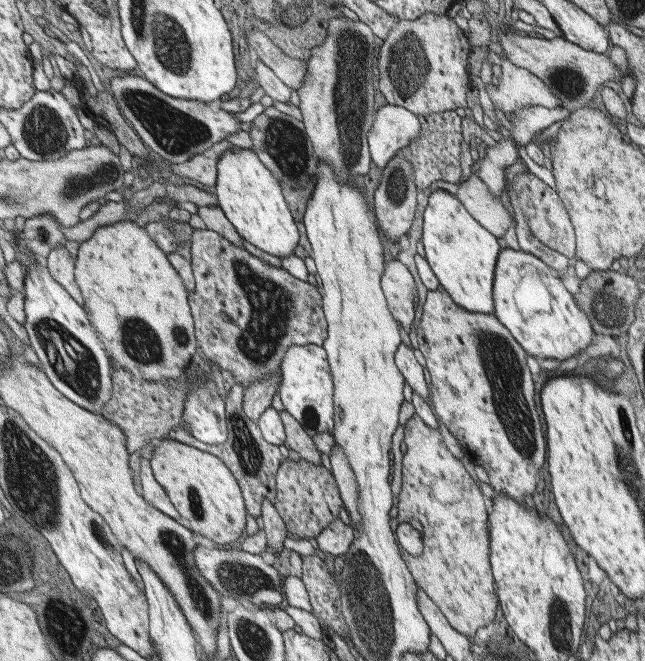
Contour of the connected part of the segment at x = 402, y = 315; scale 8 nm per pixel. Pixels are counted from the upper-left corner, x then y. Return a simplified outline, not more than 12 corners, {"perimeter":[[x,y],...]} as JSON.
{"perimeter":[[397,259],[379,284],[389,314],[406,332],[415,320],[413,276]]}

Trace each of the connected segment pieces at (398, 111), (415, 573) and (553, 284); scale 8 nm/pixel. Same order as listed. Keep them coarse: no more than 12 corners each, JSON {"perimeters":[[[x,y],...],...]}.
{"perimeters":[[[386,104],[366,134],[370,160],[383,169],[419,134],[416,115]],[[404,426],[395,527],[453,630],[499,620],[491,499],[443,432]],[[497,256],[493,316],[536,359],[565,360],[591,326],[555,270]]]}

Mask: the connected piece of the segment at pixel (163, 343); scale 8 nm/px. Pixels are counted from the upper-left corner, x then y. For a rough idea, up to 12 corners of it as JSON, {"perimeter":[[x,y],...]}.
{"perimeter":[[135,221],[80,244],[75,278],[114,362],[179,380],[192,294]]}

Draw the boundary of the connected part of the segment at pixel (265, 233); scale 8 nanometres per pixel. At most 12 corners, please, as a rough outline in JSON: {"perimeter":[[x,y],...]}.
{"perimeter":[[229,149],[216,194],[239,234],[283,259],[299,228],[281,181],[252,149]]}

